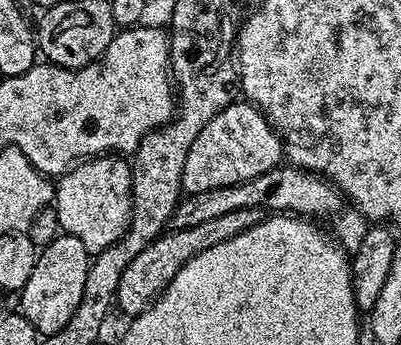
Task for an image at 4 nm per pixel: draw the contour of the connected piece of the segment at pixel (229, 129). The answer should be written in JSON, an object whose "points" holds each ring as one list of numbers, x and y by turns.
{"points":[[236,99,198,131,198,139,186,155,186,167,182,167,182,187,190,194,241,185,277,168,284,160,284,142,262,110,247,99]]}

